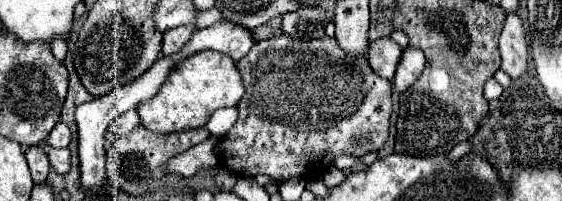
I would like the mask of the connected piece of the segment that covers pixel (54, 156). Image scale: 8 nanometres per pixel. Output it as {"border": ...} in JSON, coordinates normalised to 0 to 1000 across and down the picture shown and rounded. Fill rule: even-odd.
{"border":[[[71,711],[71,731],[75,731],[78,761],[85,771],[85,801],[89,801],[93,841],[96,841],[100,861],[107,861],[107,871],[121,861],[121,841],[125,841],[125,751],[121,751],[121,741],[93,741],[93,731],[82,721],[82,711]]]}

